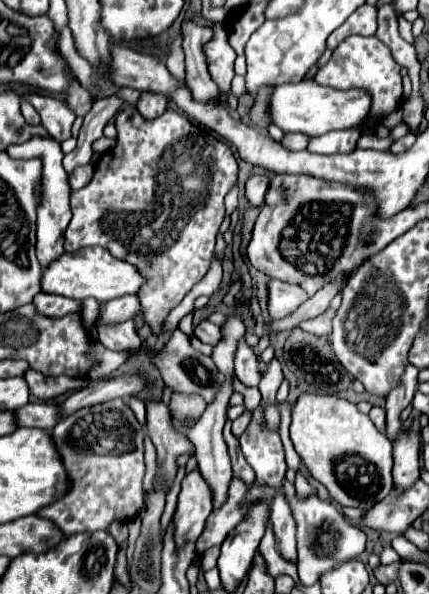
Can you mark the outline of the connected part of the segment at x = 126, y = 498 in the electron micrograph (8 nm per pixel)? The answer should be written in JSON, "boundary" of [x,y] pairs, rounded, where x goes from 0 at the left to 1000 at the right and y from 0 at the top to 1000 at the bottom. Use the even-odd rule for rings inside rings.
{"boundary":[[[282,670],[179,690],[133,710],[119,734],[170,815],[161,818],[161,832],[142,835],[133,848],[114,848],[105,862],[86,862],[86,869],[105,869],[147,896],[175,899],[249,892],[263,875],[305,875],[329,859],[329,808],[338,798],[333,721]]]}

